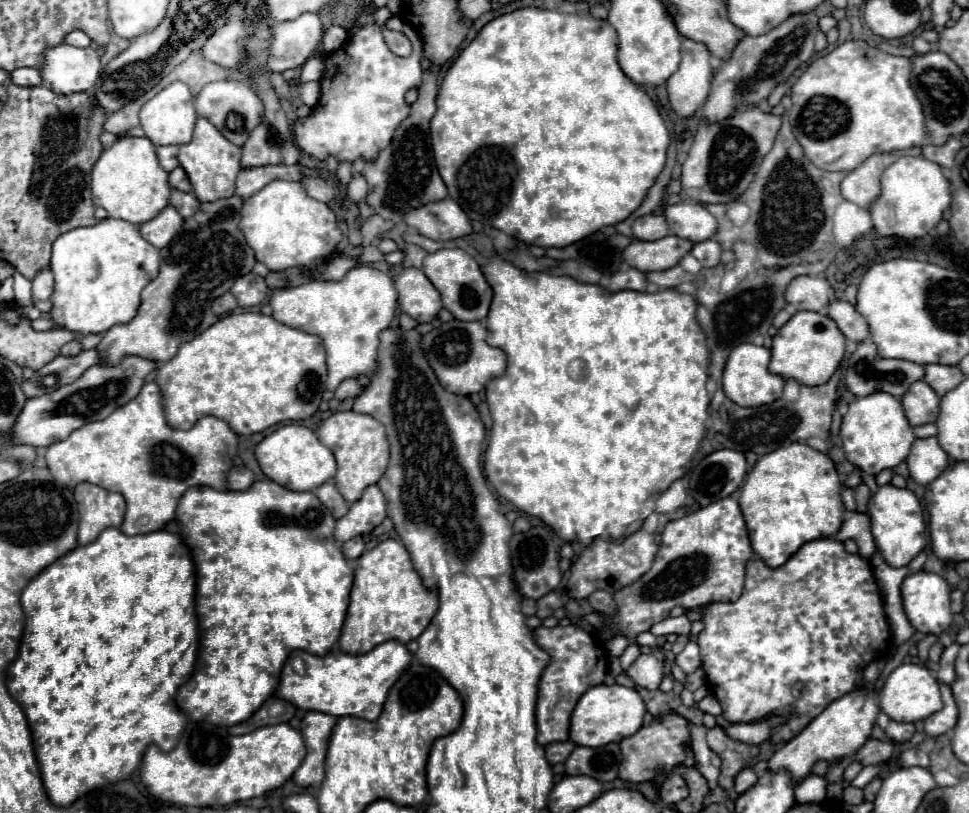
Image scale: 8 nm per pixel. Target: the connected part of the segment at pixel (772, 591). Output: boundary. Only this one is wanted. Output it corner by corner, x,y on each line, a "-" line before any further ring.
819,538
803,544
803,548
779,568
769,568
761,560
749,560
741,598
725,604
709,604
703,612
703,624
705,628
695,642
701,648
701,668
705,670
711,692
723,708
723,718
735,724
785,716
787,722
771,732
771,744
793,740
831,702
859,690
865,666
873,662
877,650
887,648
889,642
883,598
869,560
849,554
843,542
833,538

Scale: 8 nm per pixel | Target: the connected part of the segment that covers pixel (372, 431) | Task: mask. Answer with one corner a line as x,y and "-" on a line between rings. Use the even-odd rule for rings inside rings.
353,410
335,412
319,426
317,436
335,454
335,460
337,460
335,486
339,488
341,496
347,502
359,500
361,492
367,486
377,484
379,478
385,474
387,464
389,464
389,442
387,442
383,424
375,420
373,416
357,414

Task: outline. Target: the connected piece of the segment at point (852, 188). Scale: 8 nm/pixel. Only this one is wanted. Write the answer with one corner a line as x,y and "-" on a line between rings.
887,154
869,156
859,168
851,170
841,182
841,194
845,200
869,208
869,204
879,196
879,178
887,168

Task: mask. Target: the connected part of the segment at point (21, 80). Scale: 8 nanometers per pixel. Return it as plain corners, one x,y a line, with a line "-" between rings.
17,68
11,72
11,84
17,86
41,86
43,76
37,68

